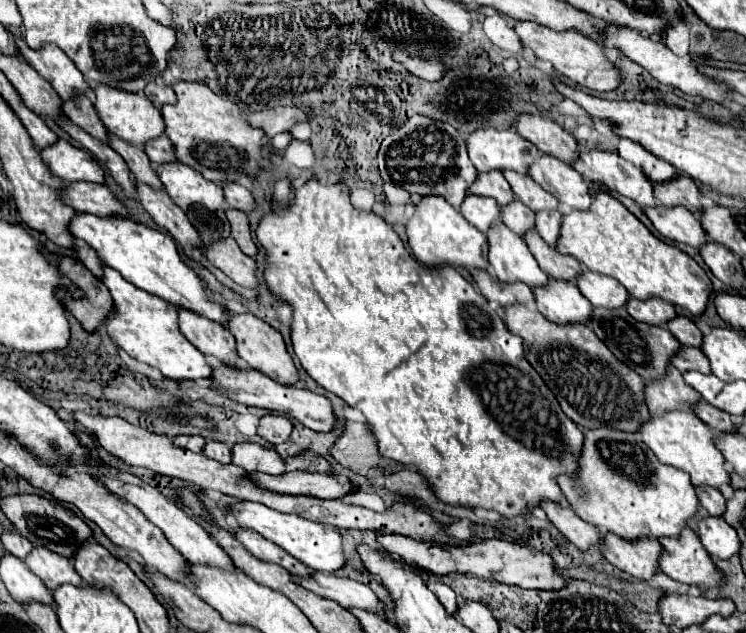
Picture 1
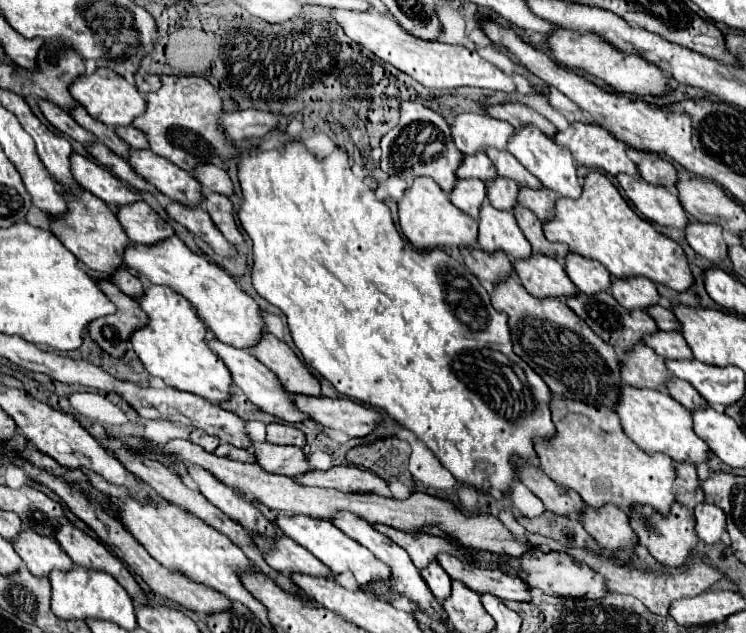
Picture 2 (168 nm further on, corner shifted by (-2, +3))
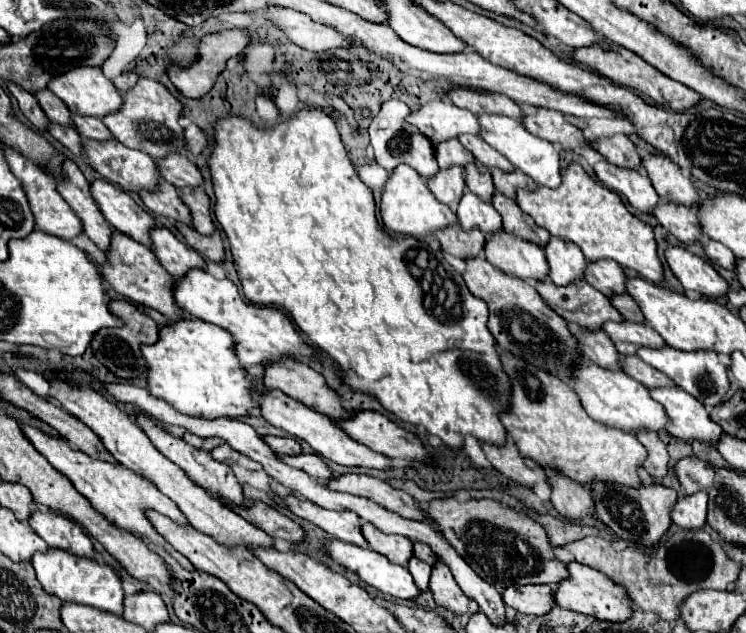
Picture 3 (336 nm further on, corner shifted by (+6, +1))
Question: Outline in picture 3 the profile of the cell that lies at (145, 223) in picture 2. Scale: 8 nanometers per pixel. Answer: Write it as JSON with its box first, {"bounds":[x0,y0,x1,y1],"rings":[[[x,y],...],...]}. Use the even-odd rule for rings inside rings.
{"bounds":[149,226,207,276],"rings":[[[153,226],[149,230],[151,238],[151,252],[157,256],[161,266],[173,274],[173,276],[183,276],[189,268],[207,268],[205,260],[193,250],[187,248],[183,242],[179,242],[169,228],[165,226]]]}

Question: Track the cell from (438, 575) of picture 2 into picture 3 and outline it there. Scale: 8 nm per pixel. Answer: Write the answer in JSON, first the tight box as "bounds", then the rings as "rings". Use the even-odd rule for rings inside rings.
{"bounds":[407,558,431,592],"rings":[[[411,558],[411,562],[407,564],[407,570],[411,572],[415,584],[419,586],[421,592],[429,590],[429,578],[431,578],[431,566],[427,566],[425,562],[419,562],[419,558]]]}

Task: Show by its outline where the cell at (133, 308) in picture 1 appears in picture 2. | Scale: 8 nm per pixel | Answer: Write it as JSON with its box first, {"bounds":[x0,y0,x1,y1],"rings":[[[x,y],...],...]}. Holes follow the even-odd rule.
{"bounds":[131,286,231,404],"rings":[[[149,286],[143,298],[137,298],[149,316],[149,326],[131,334],[131,346],[141,358],[151,376],[161,378],[167,386],[203,396],[213,404],[223,404],[231,398],[231,372],[225,362],[207,346],[207,324],[199,318],[195,308],[167,286]]]}

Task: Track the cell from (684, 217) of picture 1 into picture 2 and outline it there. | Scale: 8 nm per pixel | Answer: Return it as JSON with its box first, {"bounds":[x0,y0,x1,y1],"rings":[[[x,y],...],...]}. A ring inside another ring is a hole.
{"bounds":[617,176,689,228],"rings":[[[617,176],[617,180],[627,198],[647,220],[667,228],[685,228],[689,224],[679,198],[665,186],[651,186],[639,176]]]}

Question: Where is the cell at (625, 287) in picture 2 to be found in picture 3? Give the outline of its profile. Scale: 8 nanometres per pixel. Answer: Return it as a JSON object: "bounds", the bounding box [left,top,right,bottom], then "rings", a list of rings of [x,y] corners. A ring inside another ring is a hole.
{"bounds":[587,262,627,298],"rings":[[[589,262],[587,282],[593,288],[597,288],[599,292],[603,292],[607,298],[613,298],[613,296],[627,292],[625,290],[627,276],[625,276],[623,268],[615,262]]]}

